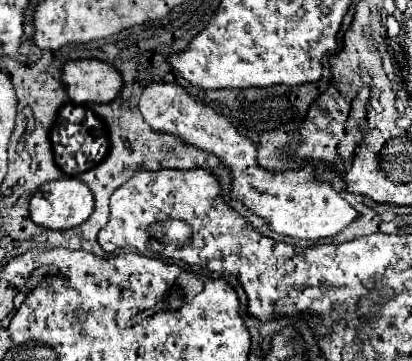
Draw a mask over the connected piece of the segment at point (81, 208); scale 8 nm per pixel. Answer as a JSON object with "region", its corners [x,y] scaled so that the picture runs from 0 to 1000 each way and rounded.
{"region":[[[150,490],[97,512],[73,551],[73,607],[112,634],[170,634],[204,618],[228,584],[228,546],[214,512],[184,490]]]}

